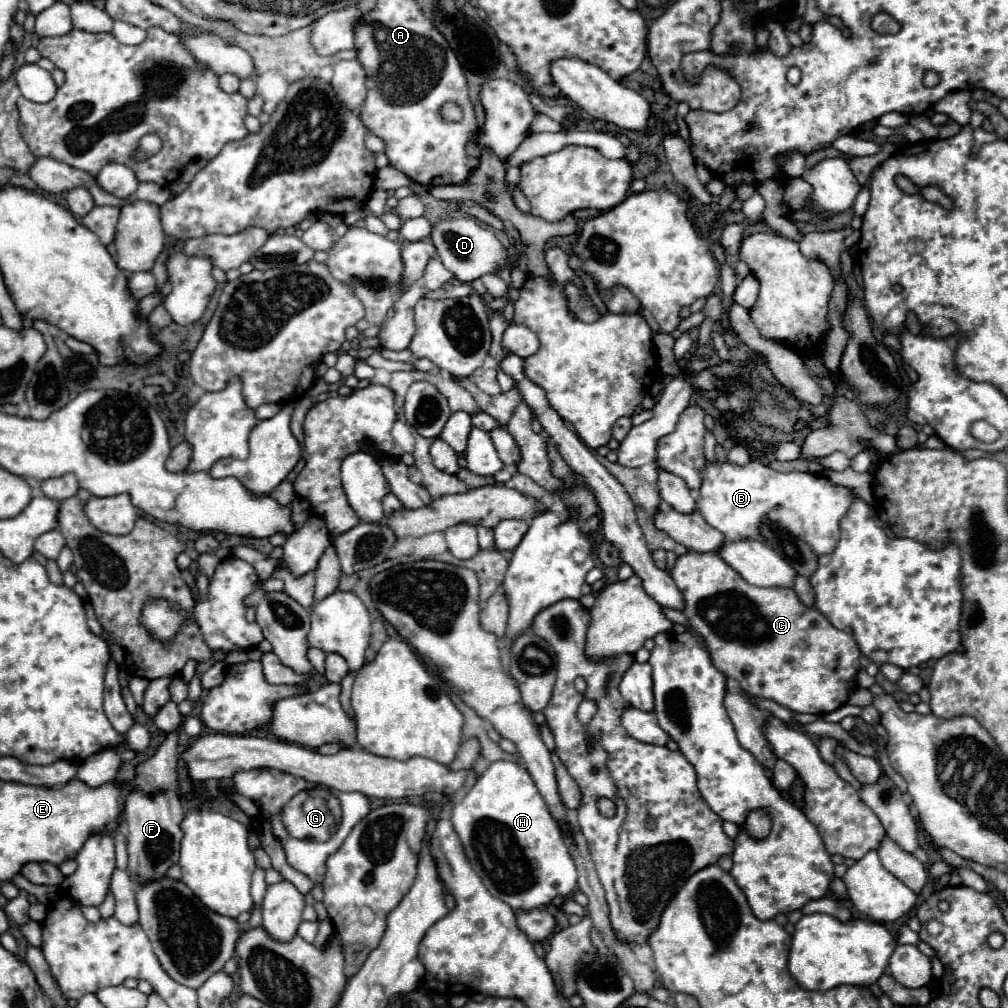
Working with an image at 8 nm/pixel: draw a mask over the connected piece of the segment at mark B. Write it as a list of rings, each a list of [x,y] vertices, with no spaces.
[[[749,461],[745,467],[733,463],[707,463],[697,493],[697,509],[709,525],[725,535],[727,541],[739,541],[745,537],[759,539],[757,529],[767,517],[785,527],[791,535],[807,541],[813,551],[821,555],[835,549],[839,541],[839,519],[847,513],[851,497],[847,487],[833,485],[825,475],[779,473],[761,461]]]

